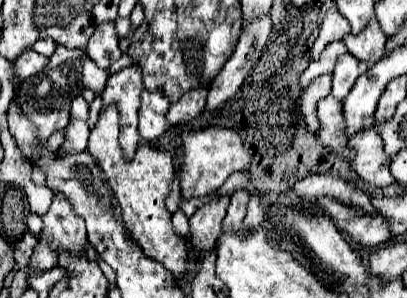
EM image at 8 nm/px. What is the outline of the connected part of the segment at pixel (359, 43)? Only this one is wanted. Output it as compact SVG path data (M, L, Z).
M372 19L362 33L358 33L358 35L352 35L352 33L350 33L350 35L344 37L342 41L346 43L348 51L350 51L356 59L374 65L374 63L384 55L384 43L386 43L386 39L388 39L388 37L386 37L386 33L380 29L378 21Z

